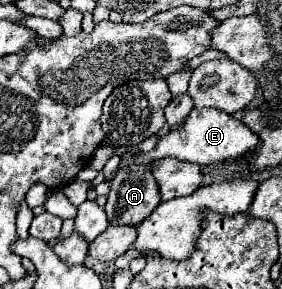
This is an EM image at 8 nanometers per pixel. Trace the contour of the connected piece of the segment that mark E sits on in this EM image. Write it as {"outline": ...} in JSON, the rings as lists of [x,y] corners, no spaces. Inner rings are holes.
{"outline":[[[192,109],[178,129],[170,129],[166,135],[162,133],[154,149],[138,155],[129,165],[147,164],[162,157],[176,157],[178,161],[188,161],[196,165],[210,165],[242,157],[244,153],[250,153],[258,145],[258,141],[260,139],[244,123],[232,119],[228,113],[222,113],[218,109]]]}

